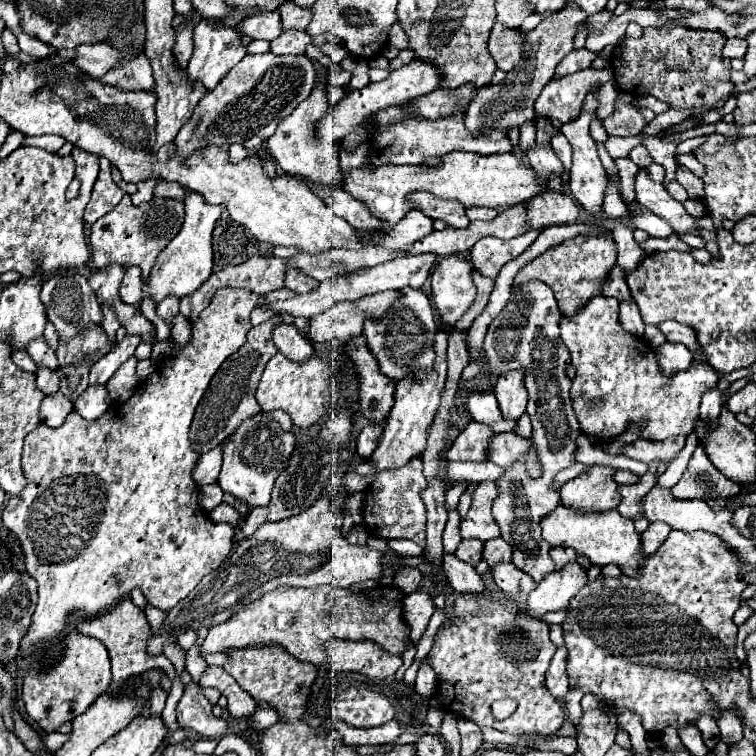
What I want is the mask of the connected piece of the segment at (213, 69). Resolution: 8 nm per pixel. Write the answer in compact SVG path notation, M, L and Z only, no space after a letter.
M203 18L193 28L193 56L189 60L189 80L201 80L207 90L213 90L219 80L247 54L247 50L241 46L239 38L235 36L235 30L225 26L223 22L215 22L211 18Z

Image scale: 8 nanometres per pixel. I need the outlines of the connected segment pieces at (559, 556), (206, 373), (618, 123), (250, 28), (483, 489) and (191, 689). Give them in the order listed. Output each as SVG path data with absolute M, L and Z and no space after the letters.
M551 548L551 558L555 562L555 568L561 570L565 564L575 562L577 560L577 554L571 548Z
M221 288L215 298L211 300L211 304L201 312L201 316L197 318L197 322L193 322L191 330L193 330L193 340L191 344L187 344L185 348L179 348L175 344L175 354L167 356L169 360L165 360L165 364L161 364L145 382L141 382L133 396L127 402L115 402L109 406L109 410L97 418L97 420L85 420L77 410L71 410L65 418L65 422L59 428L49 428L45 424L39 424L39 428L35 428L33 432L29 432L25 436L25 444L23 444L23 472L27 478L27 486L25 490L15 496L9 498L5 504L5 512L1 514L1 522L3 526L13 532L17 536L17 540L21 542L21 550L23 550L23 558L25 558L25 566L27 572L37 580L39 584L39 602L37 602L37 610L33 614L33 622L29 632L21 638L21 648L19 654L29 654L31 658L35 658L35 652L43 652L43 646L51 640L57 640L65 634L67 624L73 622L73 618L97 618L105 612L109 612L113 606L117 606L117 602L121 602L123 598L129 598L133 588L139 588L143 592L143 596L147 598L147 602L163 612L167 612L169 608L173 608L179 600L183 600L199 582L205 574L209 574L211 570L215 570L231 552L233 548L233 536L235 536L235 526L229 522L213 522L205 510L199 508L195 494L197 494L197 484L193 480L193 468L197 466L199 454L193 450L193 444L189 440L189 428L193 422L193 408L197 408L203 392L207 390L213 374L217 372L217 368L233 354L237 352L243 344L245 344L245 336L251 330L249 324L249 314L257 304L257 294L247 292L247 290L233 290L233 288Z
M617 104L615 112L603 120L603 126L613 136L637 136L647 122L633 104Z
M263 12L263 14L257 14L257 16L251 16L251 18L245 18L241 24L239 24L241 32L245 32L247 36L253 36L255 40L273 40L277 38L283 28L281 28L281 16L279 12Z
M481 482L479 488L473 492L471 510L467 512L465 520L461 522L461 536L463 538L479 538L489 540L499 536L499 530L493 530L493 516L491 516L491 502L497 496L495 482Z
M193 682L185 686L183 698L177 704L177 722L181 728L193 728L199 736L209 740L221 740L227 730L227 722L211 714L211 702Z

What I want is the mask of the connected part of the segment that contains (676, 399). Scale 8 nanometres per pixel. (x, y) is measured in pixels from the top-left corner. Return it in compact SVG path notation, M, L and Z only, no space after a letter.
M597 296L597 298L593 298L589 304L585 304L573 318L561 318L561 340L565 342L567 350L571 352L571 364L573 364L575 370L577 370L577 374L575 374L575 378L573 378L573 386L571 386L571 404L573 404L573 410L575 410L575 414L577 414L577 420L579 420L579 426L581 426L583 434L595 438L597 442L609 442L609 440L621 436L621 434L623 434L627 428L631 428L631 426L639 426L639 434L641 434L641 438L645 438L645 440L665 440L665 438L675 436L675 434L683 434L683 436L691 434L691 432L693 432L693 424L697 424L697 420L699 420L697 408L699 408L699 404L701 404L701 396L703 396L709 388L715 388L715 386L717 386L717 380L719 380L719 372L717 372L715 368L711 368L709 364L703 364L703 362L693 362L689 370L675 372L675 374L665 374L665 372L661 372L661 368L659 368L659 364L657 364L657 358L655 358L655 352L653 352L641 338L631 336L631 334L627 334L627 332L621 328L621 324L619 324L619 302L613 300L613 298Z

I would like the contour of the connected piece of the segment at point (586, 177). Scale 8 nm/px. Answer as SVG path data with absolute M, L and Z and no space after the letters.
M593 88L593 92L589 92L589 96L585 96L585 108L581 108L581 116L575 122L561 126L561 132L567 136L569 144L573 146L573 168L571 168L571 174L569 174L569 188L571 188L575 202L591 216L595 216L603 210L603 198L605 198L605 192L607 192L607 186L609 186L609 178L607 178L607 174L601 166L599 156L595 154L595 140L589 136L589 124L595 116L597 106L599 106L597 88Z

